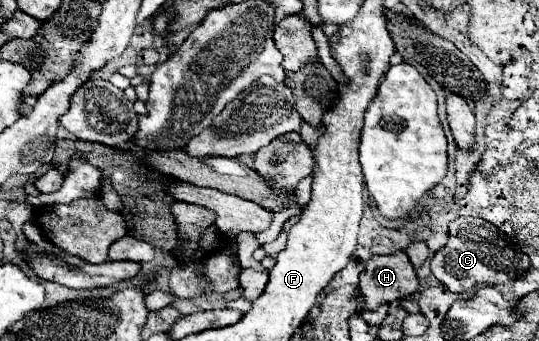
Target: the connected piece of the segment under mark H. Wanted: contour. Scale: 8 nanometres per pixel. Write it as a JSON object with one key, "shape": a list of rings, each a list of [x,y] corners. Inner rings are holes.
{"shape":[[[395,252],[391,256],[373,256],[359,276],[359,292],[355,294],[353,302],[357,304],[359,310],[375,310],[381,304],[397,304],[403,298],[415,294],[417,290],[419,280],[405,252]]]}

